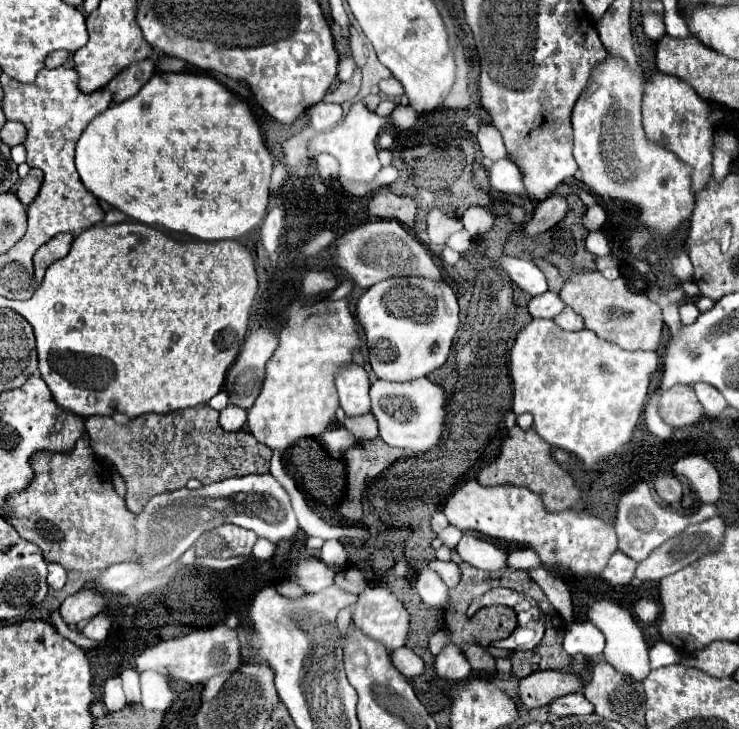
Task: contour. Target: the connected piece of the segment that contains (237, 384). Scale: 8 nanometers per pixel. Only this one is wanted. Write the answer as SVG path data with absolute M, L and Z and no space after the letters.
M260 326L244 342L234 366L226 374L224 390L230 396L230 404L240 408L250 408L260 392L264 366L272 352L276 350L276 330Z

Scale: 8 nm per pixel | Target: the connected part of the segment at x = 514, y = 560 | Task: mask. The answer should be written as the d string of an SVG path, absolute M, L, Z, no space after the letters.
M514 550L510 552L508 558L508 566L510 568L518 568L518 570L530 570L530 568L538 568L540 566L540 558L536 556L536 550Z

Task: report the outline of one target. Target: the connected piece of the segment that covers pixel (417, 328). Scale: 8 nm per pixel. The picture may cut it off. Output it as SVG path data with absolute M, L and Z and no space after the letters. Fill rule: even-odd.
M394 276L374 284L360 296L356 316L366 332L372 370L378 378L390 382L416 380L440 368L458 330L456 292L448 282L428 278ZM408 316L420 316L420 320Z

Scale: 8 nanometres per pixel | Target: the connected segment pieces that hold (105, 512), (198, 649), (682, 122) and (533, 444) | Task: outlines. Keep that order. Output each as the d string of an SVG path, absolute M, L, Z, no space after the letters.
M84 432L68 452L42 450L32 456L34 478L28 488L8 496L8 522L34 542L46 562L56 562L66 570L102 572L112 564L134 558L136 516L126 508L124 498L114 490L108 472L90 448Z
M214 626L214 628L200 628L192 630L186 636L178 636L172 640L160 640L158 644L146 648L136 658L136 668L154 670L162 676L170 676L174 680L184 680L188 684L206 682L208 678L220 672L234 672L242 664L240 660L240 642L234 628L228 626Z
M656 72L644 88L642 118L648 140L668 148L684 164L692 168L692 192L698 194L700 190L704 190L712 176L712 136L714 136L708 104L686 82Z
M514 426L508 432L498 460L480 470L478 482L482 486L498 486L498 484L526 486L528 490L536 492L542 498L544 508L548 512L568 510L580 498L580 492L574 486L572 476L560 468L558 462L550 456L550 446L544 444L544 440L540 440L540 436L536 436L534 430L522 430L520 426Z

